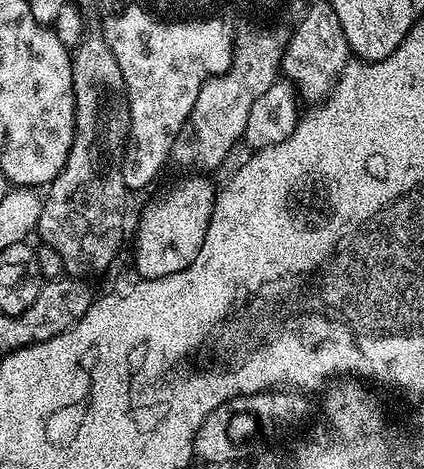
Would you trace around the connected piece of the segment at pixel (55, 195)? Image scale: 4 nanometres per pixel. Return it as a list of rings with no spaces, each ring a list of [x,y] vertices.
[[[85,36],[75,47],[72,57],[72,95],[76,103],[74,139],[62,171],[47,186],[36,229],[40,233],[39,240],[54,247],[54,251],[62,255],[64,273],[67,276],[92,279],[95,273],[106,272],[111,267],[112,260],[120,253],[120,244],[124,241],[124,208],[130,197],[120,166],[128,139],[128,92],[124,90],[118,59],[114,59],[103,36]]]

